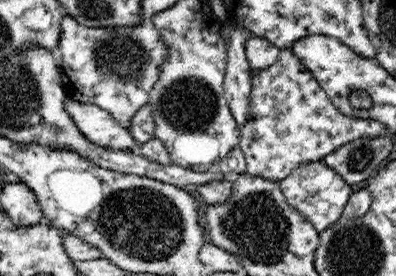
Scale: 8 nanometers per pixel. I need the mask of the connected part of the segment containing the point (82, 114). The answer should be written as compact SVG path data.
M66 97L64 104L77 127L88 140L96 141L109 148L127 148L140 154L141 145L121 124L113 119L106 109L92 103L82 103L76 99Z

